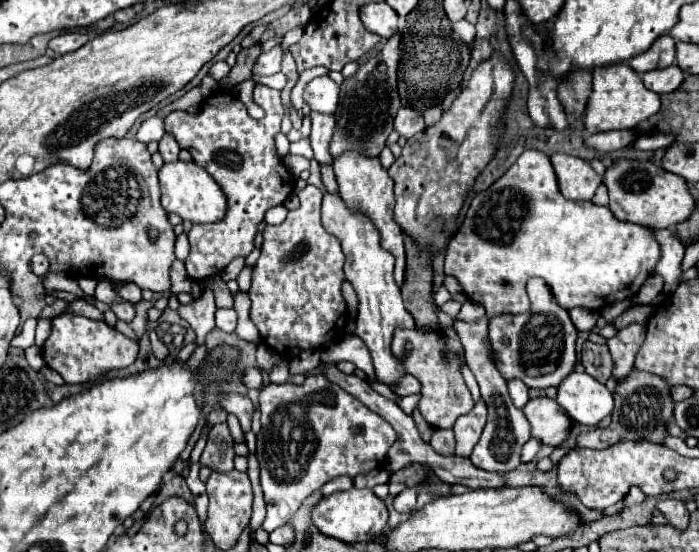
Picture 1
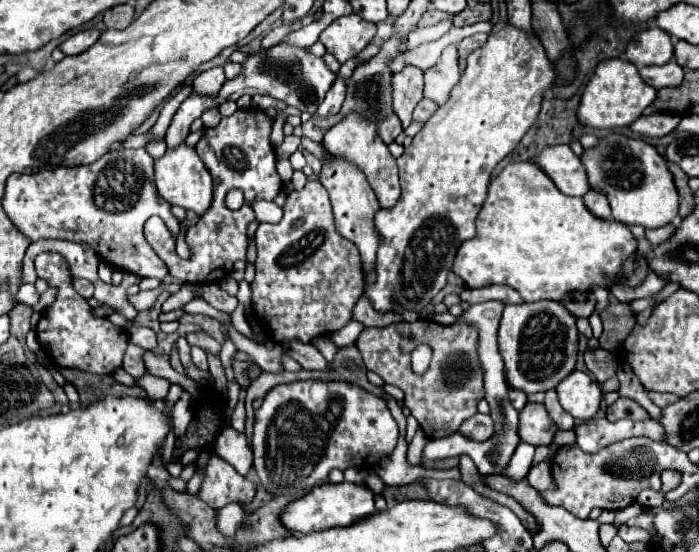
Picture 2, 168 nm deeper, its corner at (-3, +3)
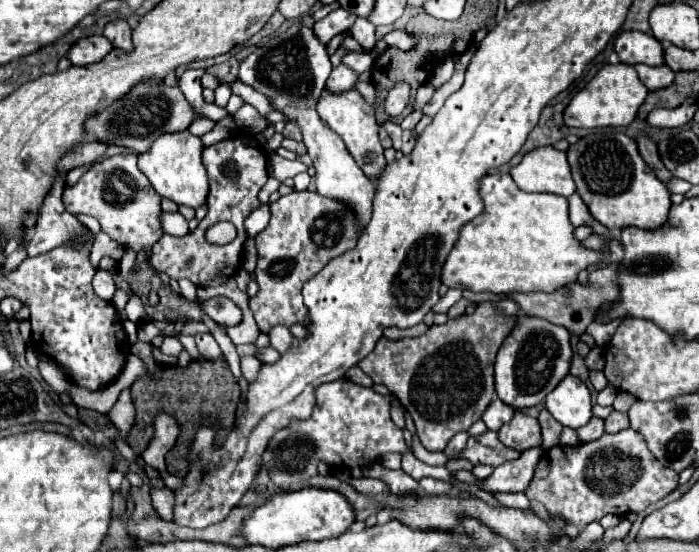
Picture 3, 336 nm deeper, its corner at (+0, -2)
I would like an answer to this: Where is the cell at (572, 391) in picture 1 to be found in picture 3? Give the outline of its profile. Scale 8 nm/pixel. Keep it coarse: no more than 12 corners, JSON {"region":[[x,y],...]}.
{"region":[[566,376],[544,400],[568,428],[592,418],[590,390]]}

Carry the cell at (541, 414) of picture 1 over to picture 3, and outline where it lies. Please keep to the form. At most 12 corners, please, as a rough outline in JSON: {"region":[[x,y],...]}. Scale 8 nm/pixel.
{"region":[[516,412],[498,430],[520,452],[542,444],[538,420]]}

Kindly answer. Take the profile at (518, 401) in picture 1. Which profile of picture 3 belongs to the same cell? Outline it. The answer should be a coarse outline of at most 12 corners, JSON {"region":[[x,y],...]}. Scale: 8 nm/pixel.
{"region":[[500,400],[482,414],[488,430],[498,432],[502,424],[512,420],[514,408]]}

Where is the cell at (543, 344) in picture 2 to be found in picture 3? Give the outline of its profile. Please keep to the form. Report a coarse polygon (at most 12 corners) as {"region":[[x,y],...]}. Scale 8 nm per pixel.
{"region":[[522,316],[494,364],[496,396],[544,402],[568,374],[570,332]]}

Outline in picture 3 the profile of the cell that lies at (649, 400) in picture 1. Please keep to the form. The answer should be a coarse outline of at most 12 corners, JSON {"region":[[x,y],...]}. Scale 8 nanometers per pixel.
{"region":[[610,412],[604,420],[604,432],[616,434],[630,426],[628,416]]}

